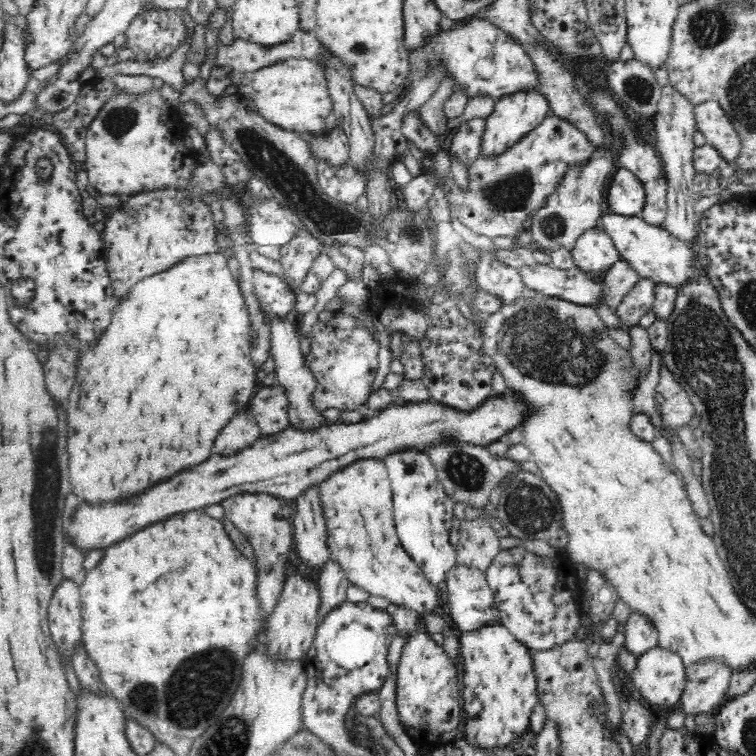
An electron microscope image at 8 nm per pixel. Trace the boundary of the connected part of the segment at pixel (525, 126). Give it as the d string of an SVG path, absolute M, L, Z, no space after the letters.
M536 87L504 95L495 101L493 111L486 117L486 132L482 136L482 156L500 156L508 147L528 138L538 130L542 122L550 115L551 108L546 95Z

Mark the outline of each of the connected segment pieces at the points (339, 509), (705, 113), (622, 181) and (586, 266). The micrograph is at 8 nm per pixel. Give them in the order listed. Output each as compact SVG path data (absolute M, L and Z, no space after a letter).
M360 458L328 475L319 488L330 562L340 565L351 584L366 589L374 602L391 609L406 605L421 617L436 610L442 587L429 583L400 542L394 520L393 486L384 460Z
M714 99L706 100L694 106L694 114L697 130L706 137L706 142L714 145L731 165L732 161L738 158L741 141L721 104Z
M616 167L608 188L608 211L624 216L640 215L646 200L644 183L630 170Z
M600 224L587 228L573 244L569 252L574 257L575 265L582 271L606 274L607 270L621 258L614 238L606 233Z

